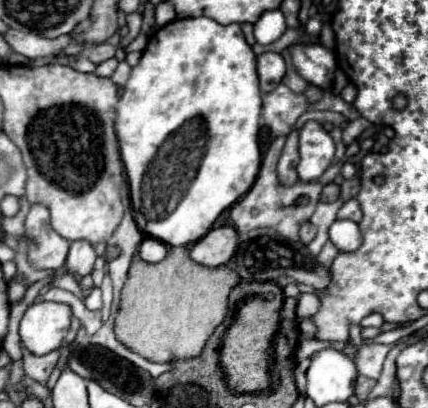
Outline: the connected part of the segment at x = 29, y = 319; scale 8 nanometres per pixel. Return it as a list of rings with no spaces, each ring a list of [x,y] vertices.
[[[36,302],[26,310],[20,322],[20,336],[32,354],[44,356],[62,346],[70,330],[70,320],[72,308],[68,304]]]

